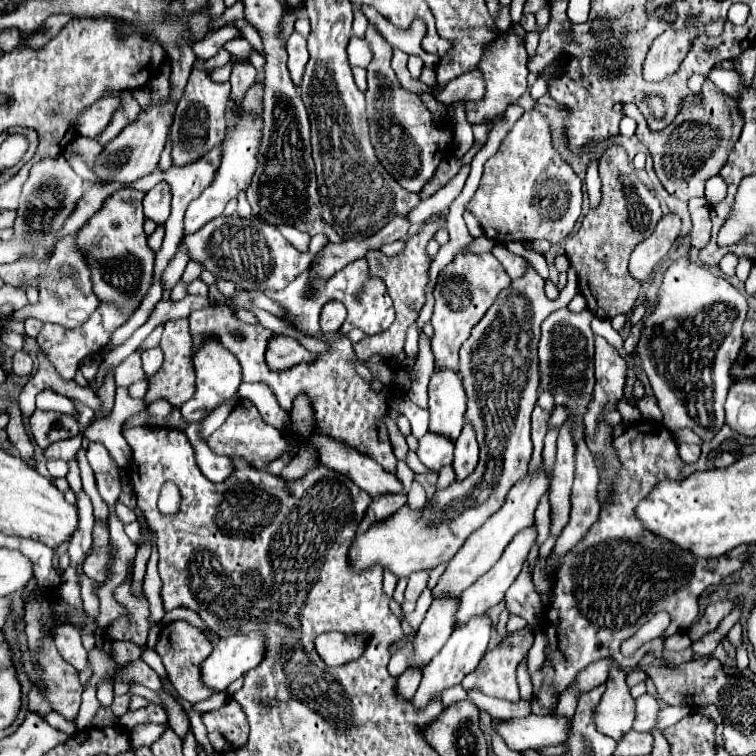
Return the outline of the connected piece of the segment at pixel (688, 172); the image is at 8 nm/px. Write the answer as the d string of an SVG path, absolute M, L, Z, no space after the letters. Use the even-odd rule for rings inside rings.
M706 79L702 85L702 105L684 109L662 131L650 131L636 105L624 105L624 113L628 117L634 117L638 125L636 137L650 149L656 175L662 181L664 189L682 201L704 197L704 183L712 175L718 175L718 171L724 167L744 125L744 119L738 111L738 99L714 87L710 79Z

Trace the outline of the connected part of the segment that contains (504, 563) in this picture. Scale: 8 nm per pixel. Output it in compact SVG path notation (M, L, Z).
M534 529L520 531L520 533L510 541L510 545L504 549L504 553L502 553L502 557L496 561L496 565L494 565L488 573L484 573L474 585L470 585L470 587L462 593L462 597L458 599L458 611L456 611L456 615L454 615L454 617L456 617L454 627L460 627L460 625L468 623L472 617L478 617L478 615L488 613L492 607L496 607L498 603L504 601L504 593L506 593L508 587L514 583L514 579L518 577L518 573L520 573L520 569L522 569L522 565L524 565L524 561L526 561L526 557L528 557L528 551L530 551L534 539L536 539L536 531L534 531Z

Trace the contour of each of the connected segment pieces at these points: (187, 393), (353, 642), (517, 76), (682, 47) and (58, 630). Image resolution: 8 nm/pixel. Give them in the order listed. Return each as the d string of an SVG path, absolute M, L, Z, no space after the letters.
M188 319L166 321L160 349L164 351L164 365L156 375L152 375L148 379L148 391L144 395L144 403L150 405L156 399L166 399L170 405L180 409L182 403L186 403L196 391L194 363L192 363L192 335L190 335L190 327L188 327Z
M322 633L316 639L316 651L326 665L338 667L358 659L364 653L370 637L372 637L370 633L356 633L356 635Z
M510 33L508 37L498 37L486 47L482 61L478 63L486 79L486 97L482 101L466 101L466 113L470 123L484 123L486 117L494 119L498 113L506 111L510 103L516 103L524 95L526 77L528 77L526 57L528 53L524 49L524 43L516 33Z
M688 25L682 31L668 29L660 34L650 45L648 57L644 61L644 79L662 81L672 73L676 73L694 37L696 37L694 25Z
M70 623L56 625L54 627L54 641L56 641L56 647L62 653L62 657L70 665L74 665L78 672L83 671L88 665L88 653L82 647L80 631L76 627L72 627Z

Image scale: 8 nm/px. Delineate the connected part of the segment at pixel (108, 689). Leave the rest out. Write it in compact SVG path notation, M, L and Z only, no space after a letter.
M106 681L106 683L100 683L98 685L98 701L102 707L110 707L114 699L114 691L112 691L112 681Z

